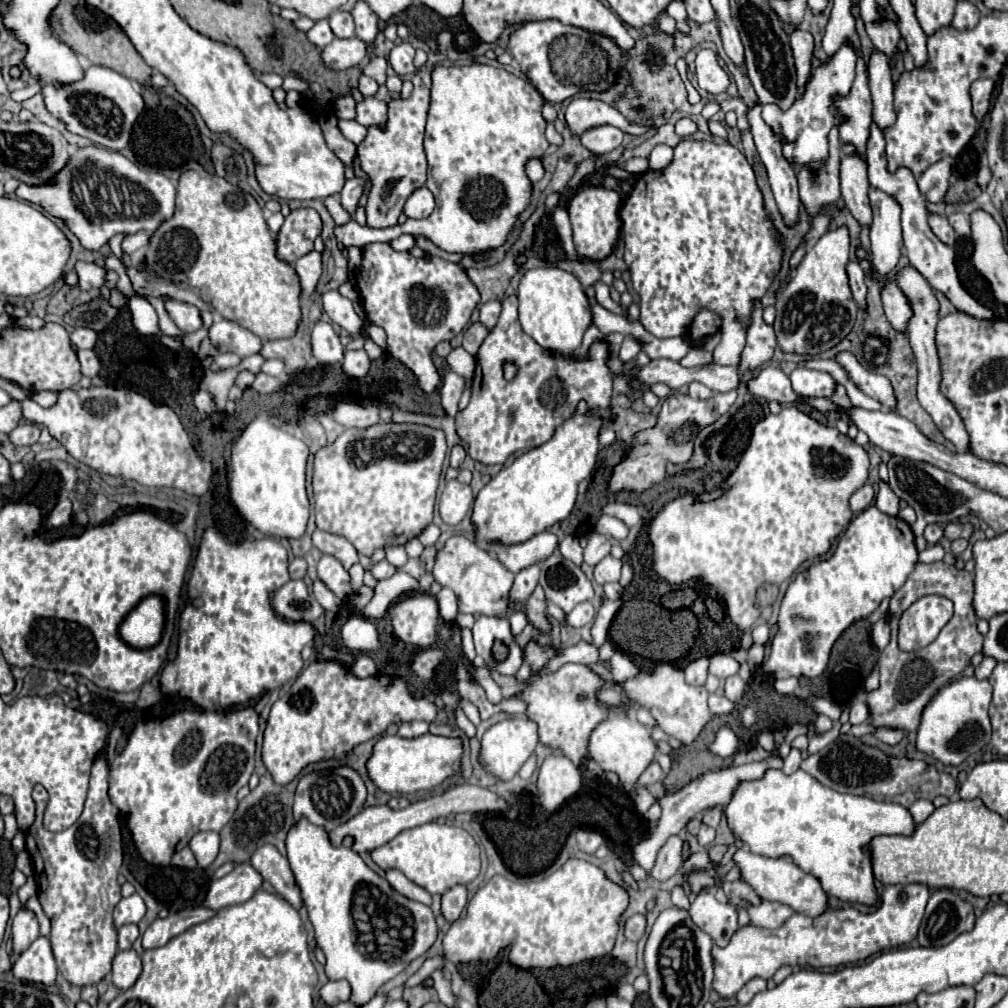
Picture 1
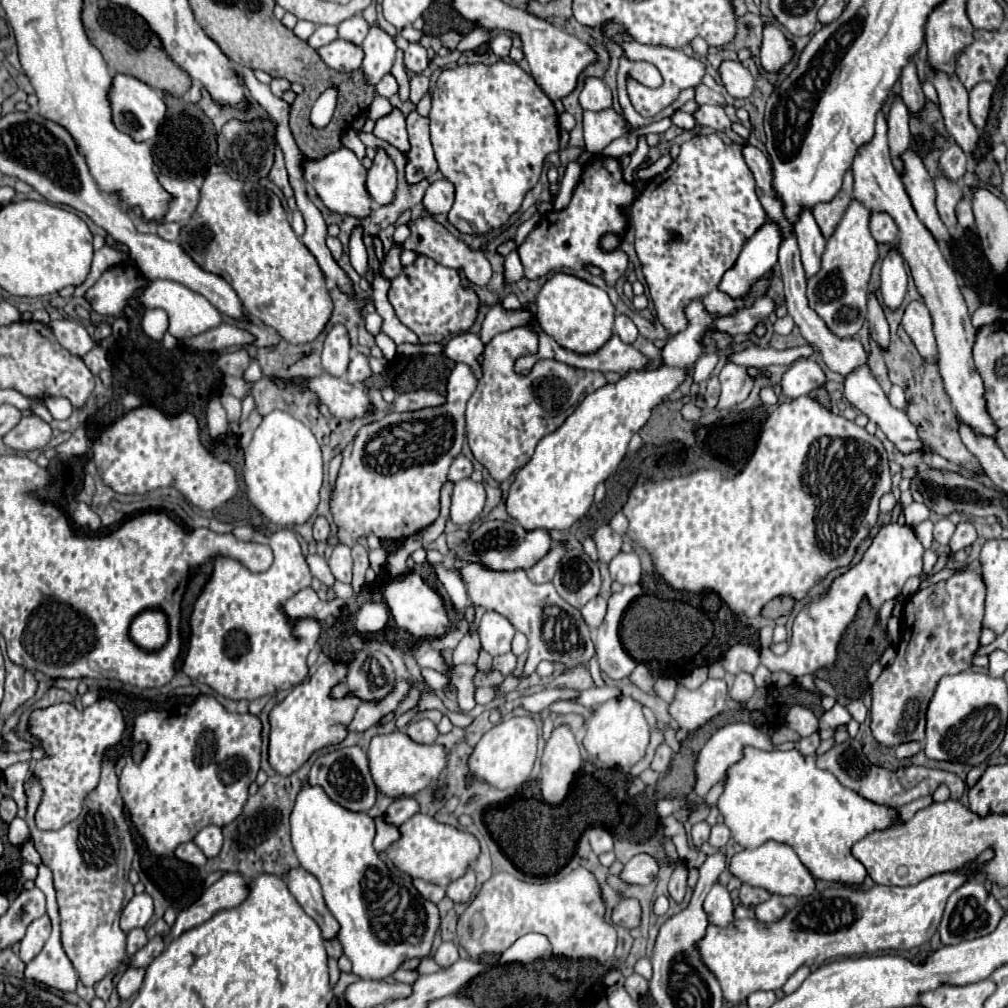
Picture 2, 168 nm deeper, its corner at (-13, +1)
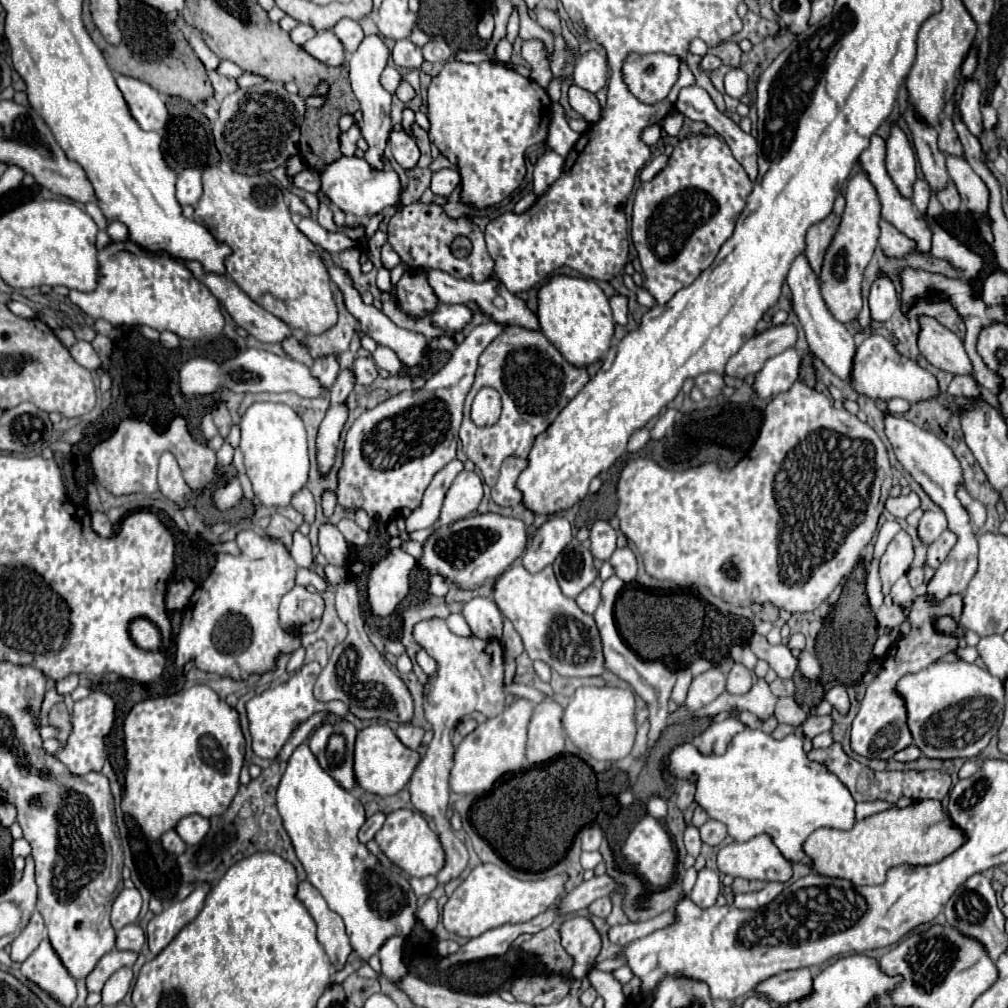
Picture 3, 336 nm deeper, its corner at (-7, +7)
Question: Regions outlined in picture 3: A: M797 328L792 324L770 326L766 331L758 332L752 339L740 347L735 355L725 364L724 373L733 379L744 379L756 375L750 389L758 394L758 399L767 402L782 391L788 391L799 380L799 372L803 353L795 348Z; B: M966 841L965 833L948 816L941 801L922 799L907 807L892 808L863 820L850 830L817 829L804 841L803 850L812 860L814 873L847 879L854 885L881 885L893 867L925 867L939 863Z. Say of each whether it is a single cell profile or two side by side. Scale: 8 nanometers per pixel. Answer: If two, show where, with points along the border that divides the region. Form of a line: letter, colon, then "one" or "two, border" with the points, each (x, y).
A: two, border (794, 347), (789, 347), (771, 356), (756, 374)
B: one

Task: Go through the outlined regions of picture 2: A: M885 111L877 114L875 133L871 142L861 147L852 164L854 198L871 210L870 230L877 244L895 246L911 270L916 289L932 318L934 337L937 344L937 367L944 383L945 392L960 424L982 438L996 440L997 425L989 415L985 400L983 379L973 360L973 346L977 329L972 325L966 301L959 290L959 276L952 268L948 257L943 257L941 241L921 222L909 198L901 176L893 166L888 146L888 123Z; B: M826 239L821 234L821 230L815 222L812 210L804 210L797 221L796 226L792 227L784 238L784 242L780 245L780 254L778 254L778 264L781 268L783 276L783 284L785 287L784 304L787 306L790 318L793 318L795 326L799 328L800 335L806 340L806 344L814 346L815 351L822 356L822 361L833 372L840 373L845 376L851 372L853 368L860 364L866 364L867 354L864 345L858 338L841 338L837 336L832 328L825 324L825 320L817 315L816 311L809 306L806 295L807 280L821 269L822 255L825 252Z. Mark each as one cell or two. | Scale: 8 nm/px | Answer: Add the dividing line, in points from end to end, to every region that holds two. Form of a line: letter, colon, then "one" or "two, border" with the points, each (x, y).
A: two, border (871, 212), (885, 213), (892, 219), (897, 227), (896, 245)
B: two, border (792, 231), (796, 239), (800, 263), (807, 279)

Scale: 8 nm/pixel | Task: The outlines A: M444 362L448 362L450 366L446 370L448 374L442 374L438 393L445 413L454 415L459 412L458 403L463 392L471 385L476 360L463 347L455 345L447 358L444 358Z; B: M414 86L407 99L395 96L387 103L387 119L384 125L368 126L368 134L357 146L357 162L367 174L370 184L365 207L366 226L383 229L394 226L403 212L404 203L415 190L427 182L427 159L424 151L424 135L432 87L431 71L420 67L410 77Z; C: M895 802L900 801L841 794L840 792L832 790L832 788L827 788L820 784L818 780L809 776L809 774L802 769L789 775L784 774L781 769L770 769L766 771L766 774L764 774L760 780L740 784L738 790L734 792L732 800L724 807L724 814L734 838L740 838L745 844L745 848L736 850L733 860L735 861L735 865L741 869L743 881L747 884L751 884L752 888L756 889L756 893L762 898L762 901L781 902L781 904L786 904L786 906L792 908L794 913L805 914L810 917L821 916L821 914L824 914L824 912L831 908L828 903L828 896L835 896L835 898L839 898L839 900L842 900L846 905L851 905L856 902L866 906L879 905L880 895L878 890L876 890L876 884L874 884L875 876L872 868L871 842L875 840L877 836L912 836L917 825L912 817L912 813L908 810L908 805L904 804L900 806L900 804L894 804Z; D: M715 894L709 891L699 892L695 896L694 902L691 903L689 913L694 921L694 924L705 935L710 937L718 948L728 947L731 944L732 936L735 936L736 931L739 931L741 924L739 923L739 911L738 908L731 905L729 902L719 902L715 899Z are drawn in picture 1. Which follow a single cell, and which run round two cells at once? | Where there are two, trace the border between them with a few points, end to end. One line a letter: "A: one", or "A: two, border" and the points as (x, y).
A: two, border (448, 370), (450, 369), (461, 375), (469, 386)
B: one
C: two, border (745, 848), (766, 857), (787, 856), (803, 871), (815, 875), (828, 895)
D: one

